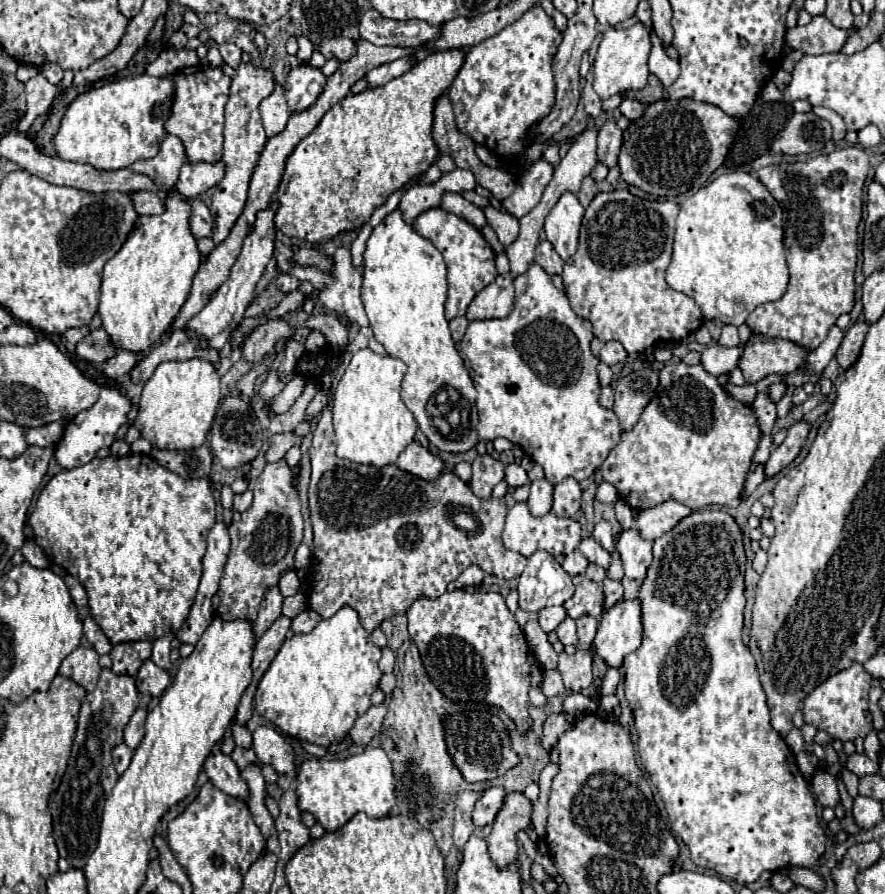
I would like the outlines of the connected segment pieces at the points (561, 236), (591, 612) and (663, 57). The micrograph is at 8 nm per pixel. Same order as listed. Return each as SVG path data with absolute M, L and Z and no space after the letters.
M567 192L559 198L559 202L545 218L545 236L565 262L577 252L583 214L585 214L585 208L579 204L577 196Z
M575 576L575 594L563 604L567 616L577 620L579 616L601 618L603 614L603 588L597 582L591 582L587 576Z
M651 32L651 42L653 42L653 48L651 48L651 54L649 54L649 72L655 74L665 88L669 88L677 78L679 78L679 62L669 58L657 38L655 32Z

